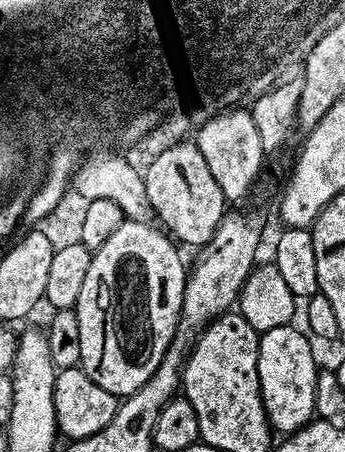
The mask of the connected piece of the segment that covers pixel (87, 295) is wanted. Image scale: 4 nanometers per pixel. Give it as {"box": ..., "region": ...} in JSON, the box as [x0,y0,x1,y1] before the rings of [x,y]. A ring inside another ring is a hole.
{"box":[75,218,187,398],"region":[[[126,218],[119,230],[96,248],[75,309],[79,318],[79,367],[118,398],[138,392],[155,374],[181,318],[187,264],[177,253],[178,245],[160,227],[151,225]]]}

